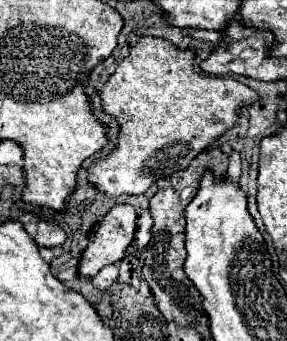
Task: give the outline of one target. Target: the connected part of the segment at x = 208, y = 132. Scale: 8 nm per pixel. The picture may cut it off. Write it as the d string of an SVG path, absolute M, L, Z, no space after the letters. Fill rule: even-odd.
M140 38L136 48L118 64L116 72L108 78L100 90L102 106L108 114L114 114L120 124L118 146L104 160L98 160L88 170L88 180L108 196L120 194L144 194L158 178L168 178L176 170L184 170L192 158L206 150L226 130L234 128L240 120L240 110L258 102L258 92L225 76L196 72L196 50L178 48L162 38Z

